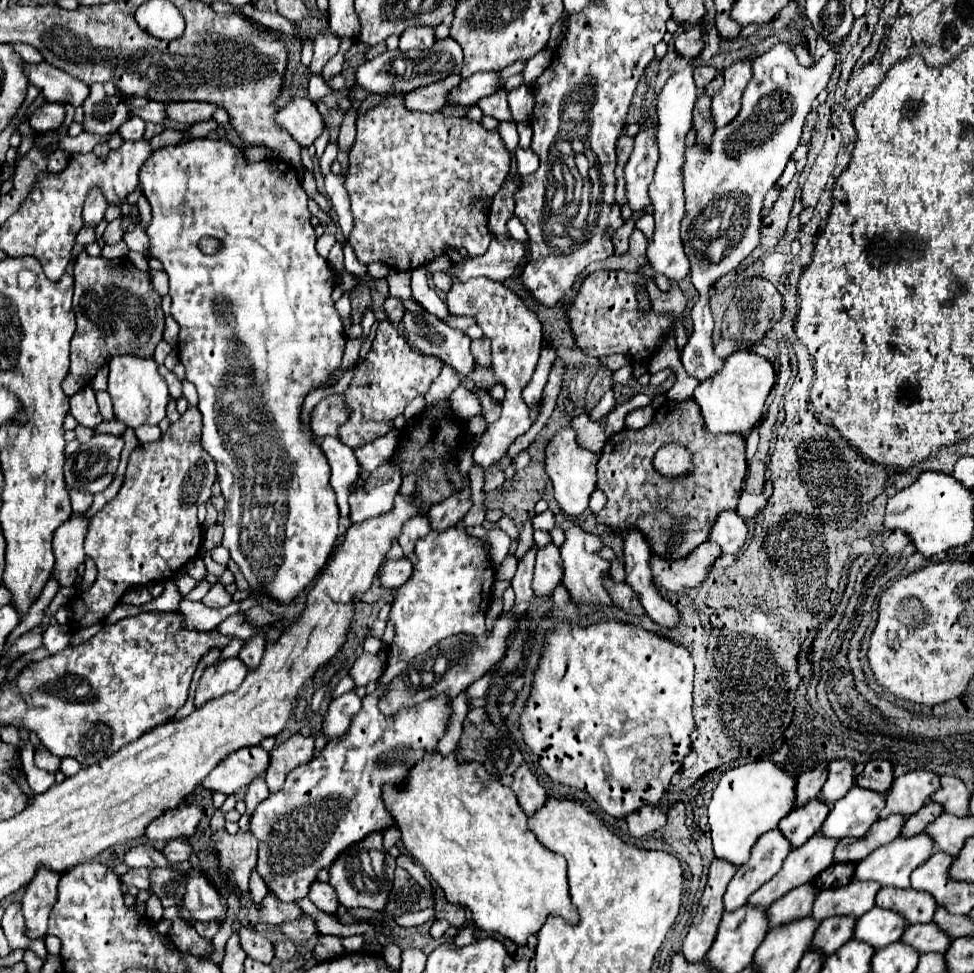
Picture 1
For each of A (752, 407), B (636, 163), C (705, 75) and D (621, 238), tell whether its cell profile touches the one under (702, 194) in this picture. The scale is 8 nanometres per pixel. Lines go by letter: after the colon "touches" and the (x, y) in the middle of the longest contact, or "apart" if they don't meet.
A: touches (714, 373)
B: apart
C: apart
D: apart

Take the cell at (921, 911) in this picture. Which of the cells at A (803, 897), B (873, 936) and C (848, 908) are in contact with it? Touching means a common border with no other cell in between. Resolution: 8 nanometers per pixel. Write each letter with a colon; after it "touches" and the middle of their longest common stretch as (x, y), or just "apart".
A: apart
B: touches (894, 912)
C: touches (874, 896)

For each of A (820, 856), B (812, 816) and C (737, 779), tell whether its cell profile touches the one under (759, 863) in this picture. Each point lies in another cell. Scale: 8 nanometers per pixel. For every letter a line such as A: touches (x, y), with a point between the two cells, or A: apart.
A: touches (770, 879)
B: touches (785, 837)
C: touches (754, 843)

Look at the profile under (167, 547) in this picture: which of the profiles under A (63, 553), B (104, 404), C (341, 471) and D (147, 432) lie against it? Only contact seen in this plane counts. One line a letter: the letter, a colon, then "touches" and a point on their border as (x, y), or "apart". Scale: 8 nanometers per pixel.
A: touches (84, 538)
B: apart
C: apart
D: touches (152, 441)

